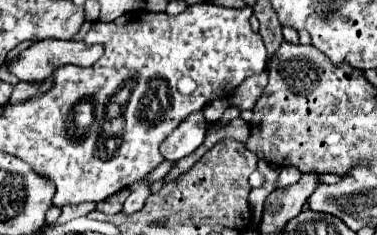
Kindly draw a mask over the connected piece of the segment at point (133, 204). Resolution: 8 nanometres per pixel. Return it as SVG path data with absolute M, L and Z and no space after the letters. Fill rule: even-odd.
M139 179L133 185L129 185L129 191L131 193L129 193L129 197L127 197L125 205L123 205L123 211L121 211L123 215L131 215L131 213L135 213L135 211L139 211L143 207L145 199L151 193L151 185L145 183L145 179Z

